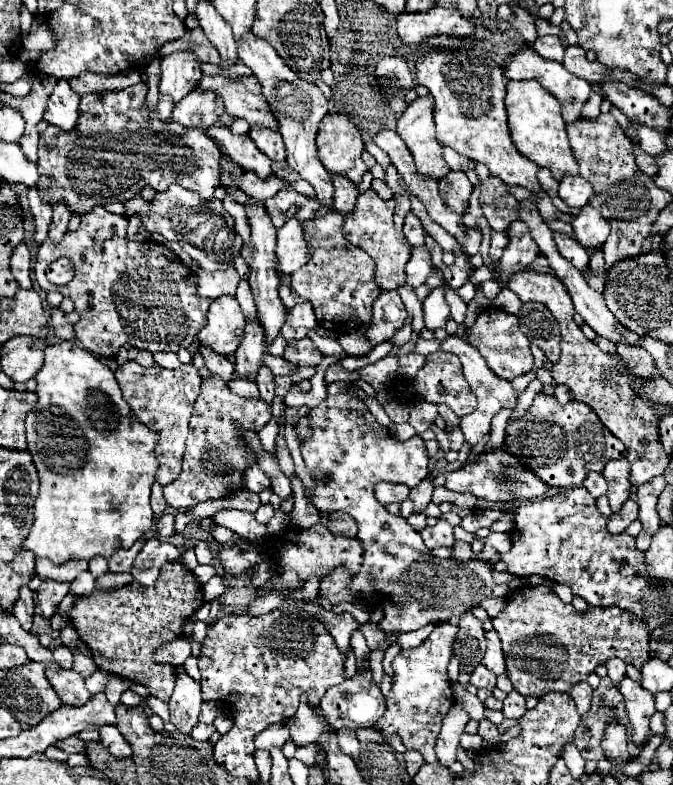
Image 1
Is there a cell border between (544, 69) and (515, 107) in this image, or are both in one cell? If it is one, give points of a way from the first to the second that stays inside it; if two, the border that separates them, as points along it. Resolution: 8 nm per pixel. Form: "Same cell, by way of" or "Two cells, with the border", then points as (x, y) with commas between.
Two cells, with the border (509, 80), (533, 80), (539, 82), (556, 100), (560, 101), (562, 116), (567, 125)

